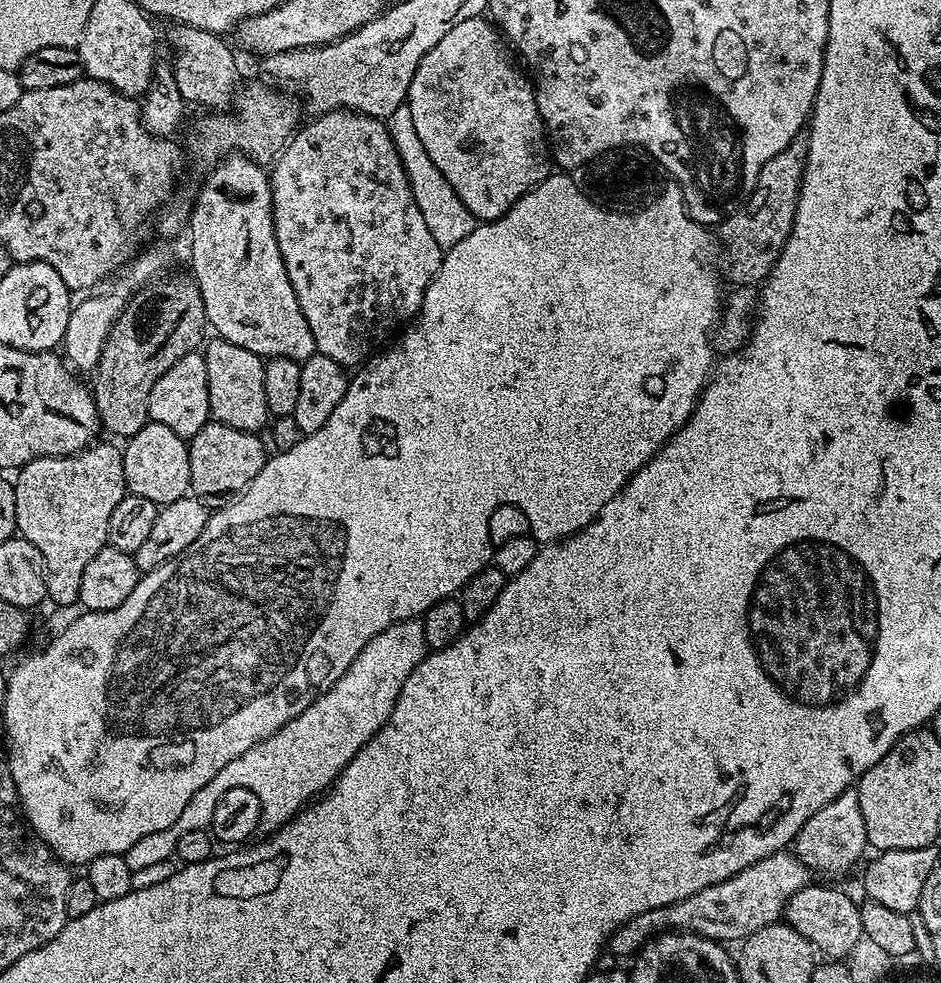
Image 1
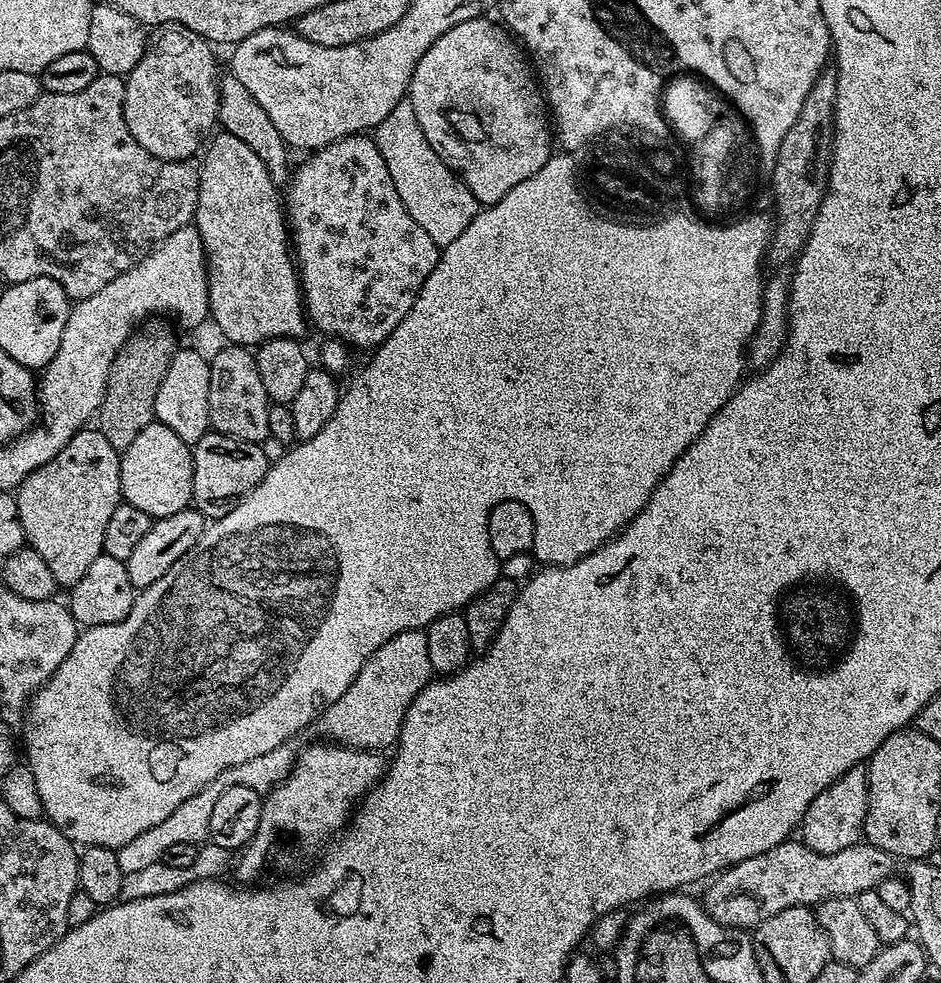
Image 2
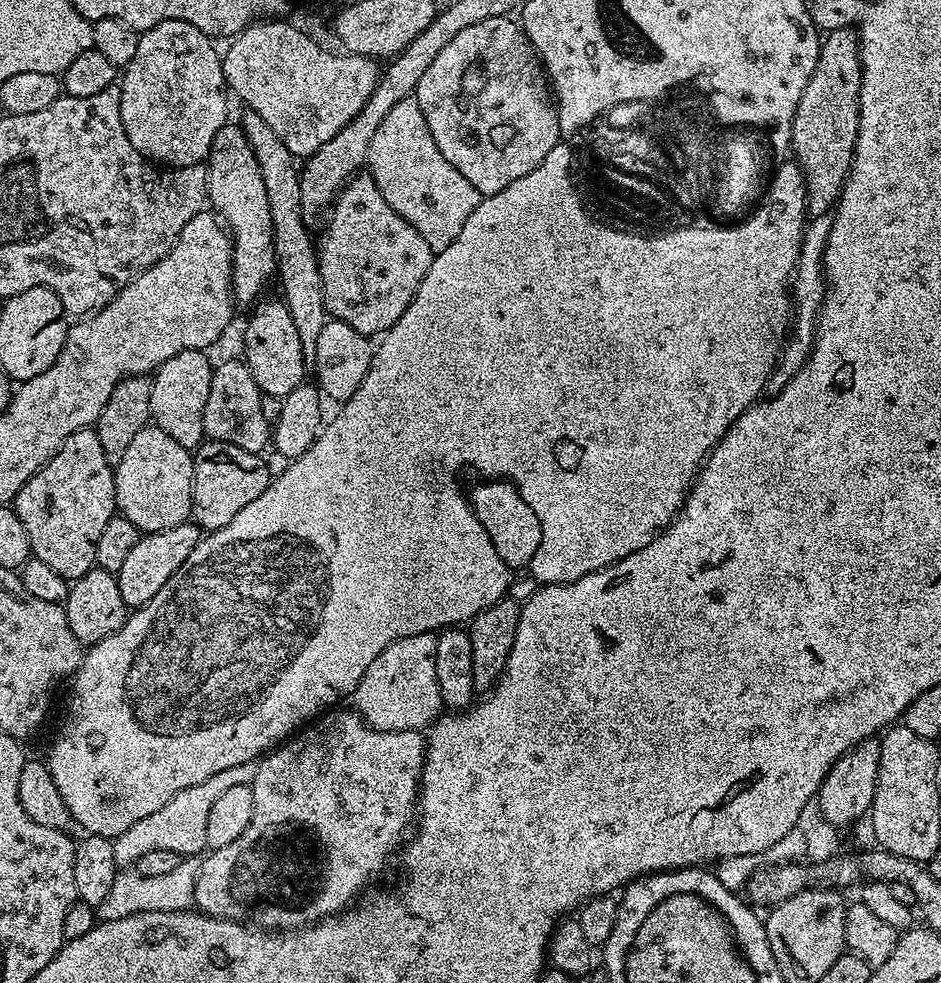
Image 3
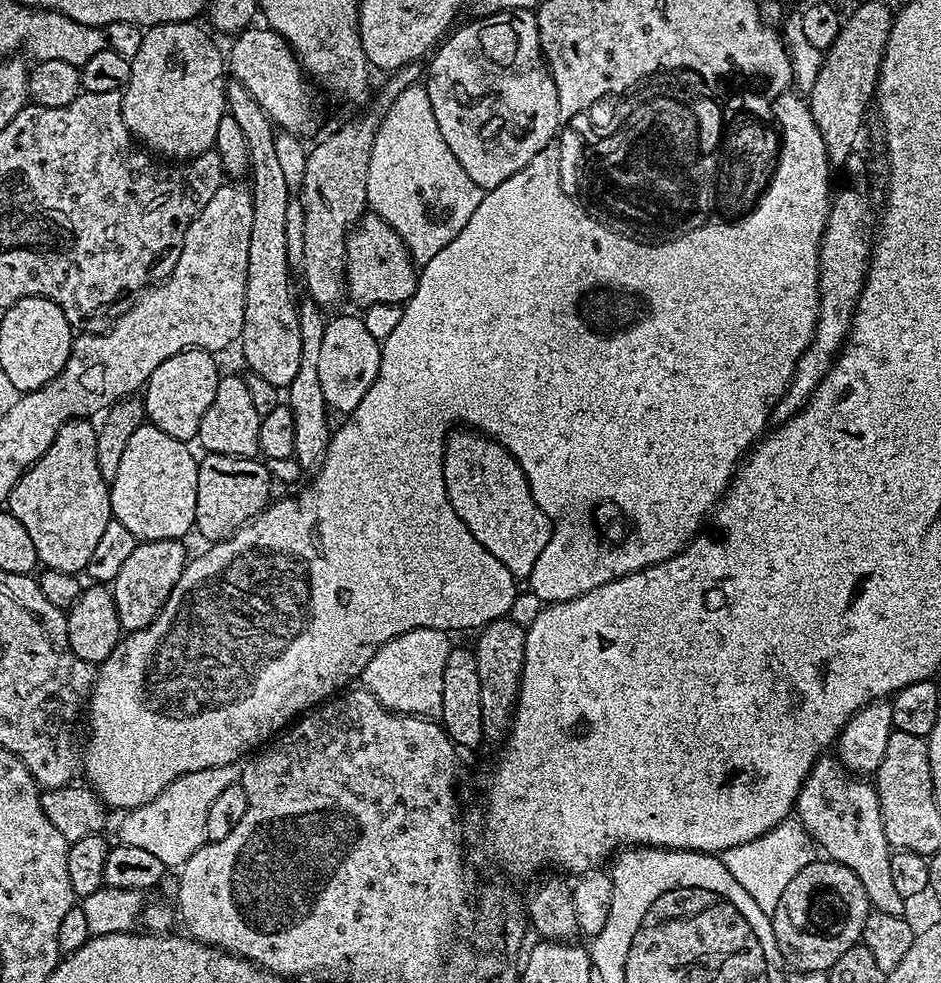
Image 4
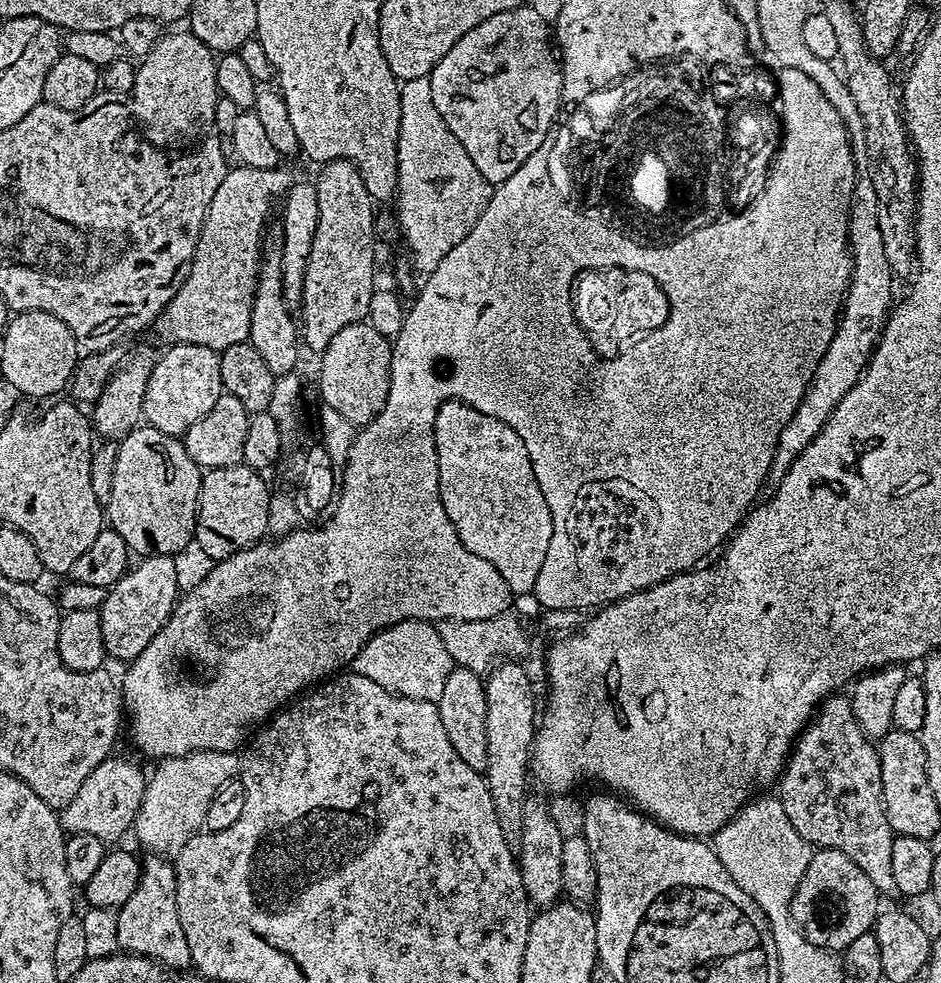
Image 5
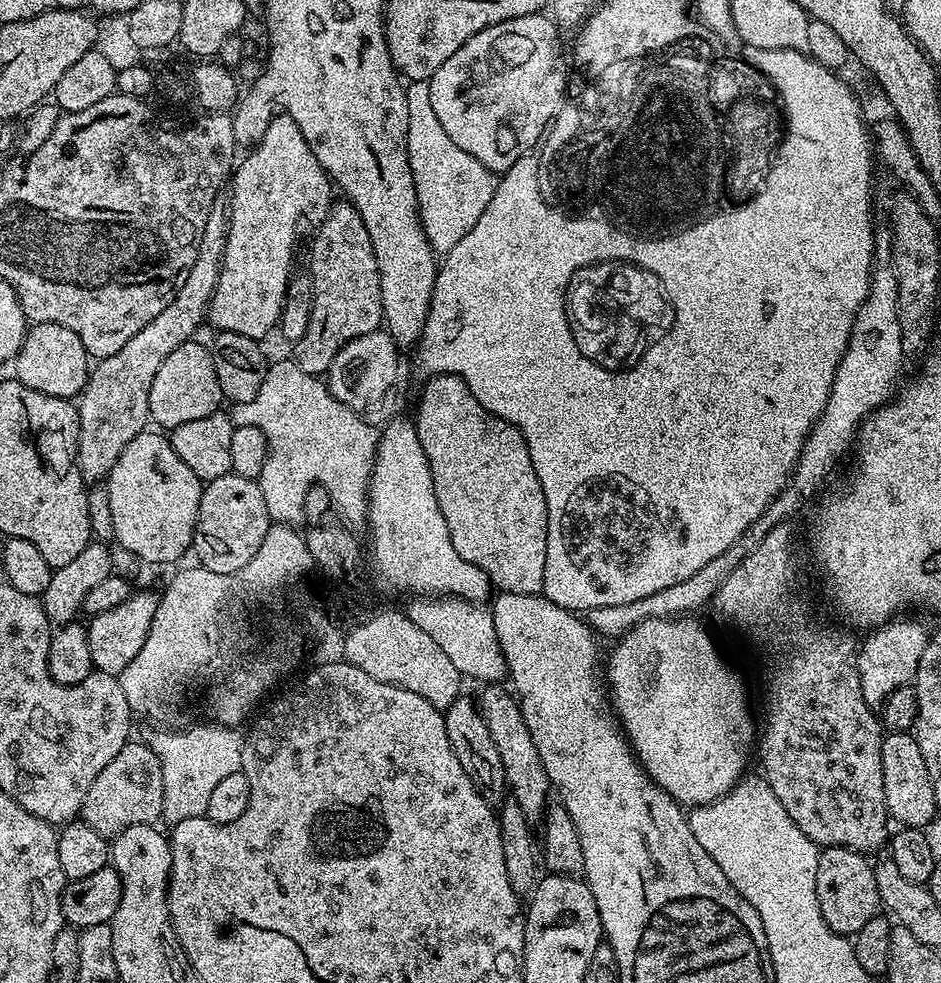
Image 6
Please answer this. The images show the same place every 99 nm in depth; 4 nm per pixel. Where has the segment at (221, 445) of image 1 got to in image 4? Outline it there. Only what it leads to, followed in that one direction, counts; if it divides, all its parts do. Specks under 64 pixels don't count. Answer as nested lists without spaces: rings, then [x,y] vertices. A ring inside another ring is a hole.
[[[208,454],[203,458],[205,460],[201,459],[196,465],[198,498],[194,528],[208,542],[227,540],[268,507],[268,495],[274,476],[268,473],[269,465],[256,458],[226,454]]]

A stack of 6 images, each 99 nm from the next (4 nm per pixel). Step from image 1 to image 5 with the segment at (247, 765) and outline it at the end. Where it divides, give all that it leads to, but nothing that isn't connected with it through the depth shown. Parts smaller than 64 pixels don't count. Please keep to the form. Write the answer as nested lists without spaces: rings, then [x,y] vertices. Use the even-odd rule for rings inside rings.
[[[407,620],[375,632],[350,665],[351,671],[370,678],[370,682],[378,682],[382,690],[433,702],[442,698],[442,689],[446,687],[446,678],[450,678],[453,667],[440,629],[431,620]],[[200,749],[198,752],[187,752],[185,756],[168,756],[155,765],[144,785],[142,806],[136,815],[134,837],[145,849],[145,853],[165,858],[174,858],[190,842],[190,838],[204,828],[206,810],[210,810],[210,802],[214,794],[222,790],[240,774],[240,756],[236,752],[219,752],[218,750]]]

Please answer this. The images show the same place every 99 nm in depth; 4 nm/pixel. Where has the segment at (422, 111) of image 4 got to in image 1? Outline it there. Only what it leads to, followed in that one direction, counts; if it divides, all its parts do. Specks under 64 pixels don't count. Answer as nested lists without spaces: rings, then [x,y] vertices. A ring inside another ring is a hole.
[[[403,103],[386,119],[388,133],[394,142],[394,150],[398,150],[398,158],[402,158],[402,166],[406,170],[406,178],[410,182],[410,190],[414,194],[414,202],[418,202],[418,210],[422,210],[422,218],[426,221],[426,227],[438,242],[441,250],[447,250],[458,246],[466,234],[476,229],[478,223],[474,214],[466,210],[462,198],[454,194],[454,186],[442,178],[442,170],[430,162],[430,154],[426,154],[426,146],[418,139],[418,129],[414,126],[414,118],[410,118],[410,106]]]

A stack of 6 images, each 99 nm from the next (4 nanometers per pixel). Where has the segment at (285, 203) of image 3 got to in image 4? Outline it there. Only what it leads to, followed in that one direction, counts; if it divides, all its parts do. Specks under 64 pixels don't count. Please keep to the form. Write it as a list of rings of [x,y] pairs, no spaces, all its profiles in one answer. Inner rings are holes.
[[[310,298],[297,305],[299,330],[301,331],[301,365],[297,377],[286,390],[286,403],[294,414],[294,452],[296,462],[304,468],[314,470],[324,461],[325,452],[331,440],[332,426],[328,424],[328,407],[320,386],[318,365],[324,330],[327,324],[321,305]]]

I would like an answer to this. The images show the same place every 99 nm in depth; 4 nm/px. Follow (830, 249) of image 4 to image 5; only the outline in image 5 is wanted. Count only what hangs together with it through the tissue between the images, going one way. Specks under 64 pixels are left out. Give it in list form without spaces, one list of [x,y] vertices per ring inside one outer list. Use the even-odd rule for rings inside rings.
[[[859,175],[856,178],[856,189],[852,192],[852,207],[848,213],[848,247],[852,255],[852,277],[848,283],[848,290],[844,294],[844,304],[840,307],[840,315],[836,321],[836,333],[826,350],[826,354],[822,354],[818,366],[813,370],[812,381],[808,384],[804,397],[798,402],[798,408],[794,410],[794,414],[790,414],[790,422],[786,422],[786,426],[782,426],[780,441],[772,459],[771,475],[776,478],[787,472],[794,462],[794,458],[798,458],[802,454],[802,450],[806,450],[808,443],[820,433],[822,426],[828,420],[828,415],[838,406],[838,402],[842,400],[846,390],[850,390],[858,383],[860,375],[864,372],[864,368],[872,356],[872,351],[875,350],[877,342],[880,341],[884,323],[888,320],[889,311],[894,304],[894,296],[892,300],[894,273],[886,258],[886,246],[882,246],[882,230],[878,230],[872,191],[869,183],[866,182],[866,178]]]

